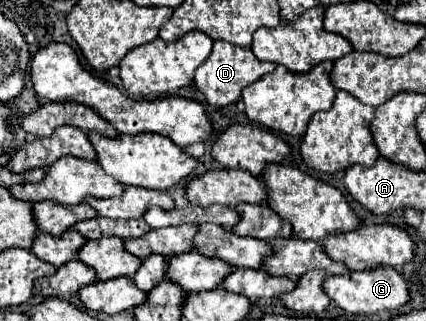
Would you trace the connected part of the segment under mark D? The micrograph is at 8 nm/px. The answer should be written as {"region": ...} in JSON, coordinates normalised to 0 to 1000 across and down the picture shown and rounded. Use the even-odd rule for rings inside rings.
{"region":[[[502,128],[493,178],[455,227],[455,259],[484,296],[484,315],[493,327],[531,333],[531,327],[554,321],[563,308],[563,290],[568,290],[568,277],[577,265],[596,259],[601,246],[610,246],[615,234],[624,234],[624,227],[634,227],[643,215],[648,215],[643,196],[601,184],[601,171],[592,171],[587,153],[554,146],[554,140],[535,134],[535,128]]]}

